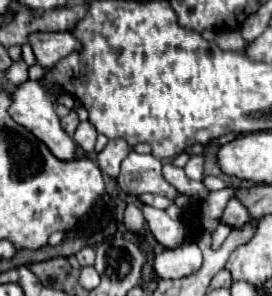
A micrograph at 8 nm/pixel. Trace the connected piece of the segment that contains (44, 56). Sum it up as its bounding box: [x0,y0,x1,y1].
[29,32,79,68]

